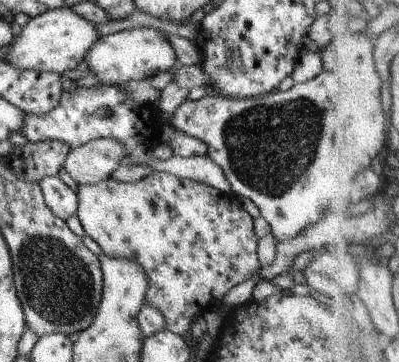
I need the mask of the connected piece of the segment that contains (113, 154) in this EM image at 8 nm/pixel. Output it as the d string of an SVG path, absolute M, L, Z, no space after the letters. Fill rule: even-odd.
M98 138L72 148L62 167L78 184L95 184L110 177L129 153L114 138Z

